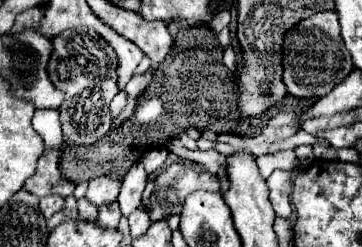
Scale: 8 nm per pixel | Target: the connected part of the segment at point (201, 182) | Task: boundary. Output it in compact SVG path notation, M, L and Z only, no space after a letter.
M173 162L155 176L155 188L151 192L153 212L149 214L151 222L169 214L179 214L187 194L195 190L219 192L219 178L215 174L209 174L207 170L197 172L193 168L195 166L181 166Z

